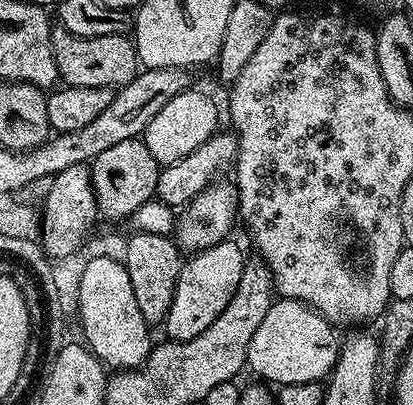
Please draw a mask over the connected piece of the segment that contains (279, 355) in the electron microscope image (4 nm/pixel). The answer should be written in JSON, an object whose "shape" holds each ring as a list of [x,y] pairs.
{"shape":[[[290,297],[274,300],[263,323],[247,347],[248,368],[258,373],[260,380],[280,387],[287,383],[324,382],[332,374],[341,355],[338,330],[321,313]]]}

